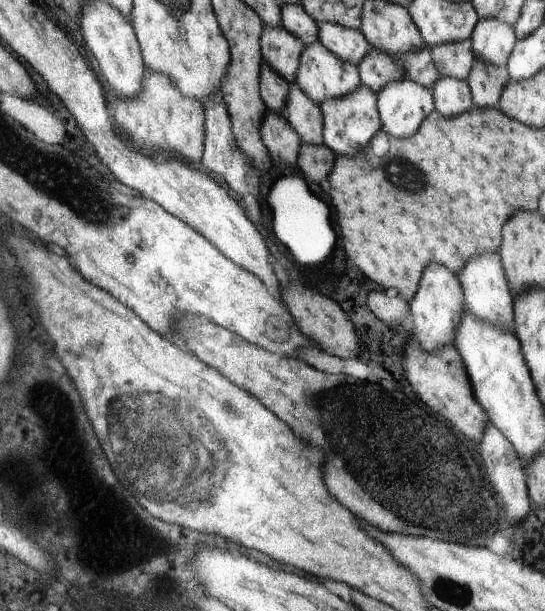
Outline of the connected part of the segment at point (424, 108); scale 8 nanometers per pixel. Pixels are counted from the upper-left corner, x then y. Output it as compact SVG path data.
M410 78L391 81L378 93L382 132L392 137L410 137L434 111L433 89Z

